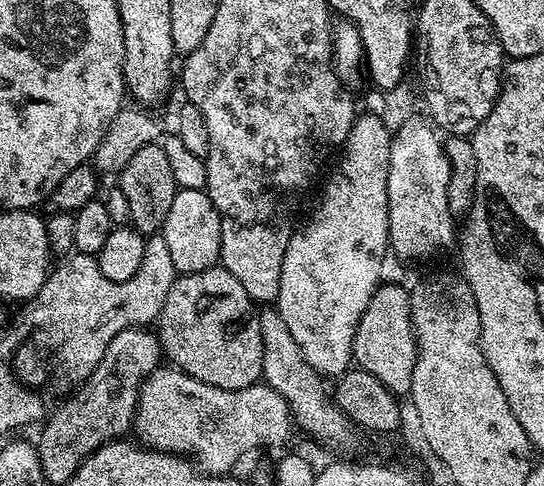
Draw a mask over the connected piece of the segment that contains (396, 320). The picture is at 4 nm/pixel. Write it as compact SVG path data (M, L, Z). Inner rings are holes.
M383 283L372 294L368 310L360 318L354 335L353 363L368 374L380 378L395 396L402 398L412 386L412 370L416 366L418 343L414 341L414 327L410 313L410 293L398 284Z

